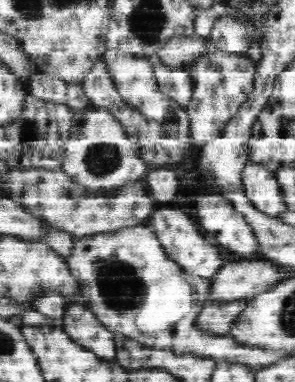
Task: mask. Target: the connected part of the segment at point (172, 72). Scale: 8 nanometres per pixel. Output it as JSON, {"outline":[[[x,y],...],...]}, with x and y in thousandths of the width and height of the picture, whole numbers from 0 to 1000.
{"outline":[[[536,141],[502,149],[515,165],[525,207],[542,230],[576,251],[597,257],[597,267],[624,267],[624,277],[644,267],[658,236],[644,178],[603,178],[603,173],[569,173]]]}

